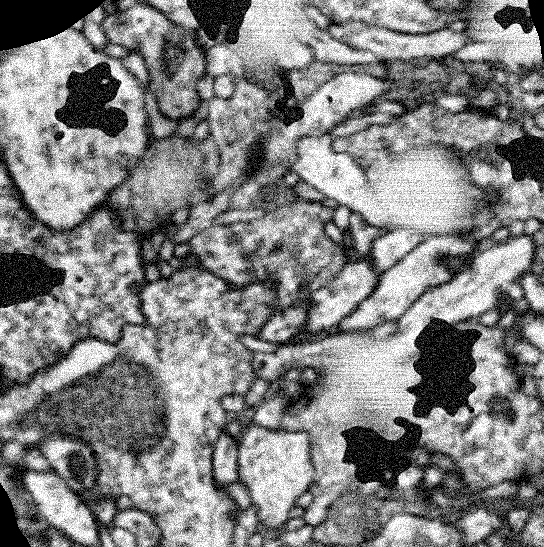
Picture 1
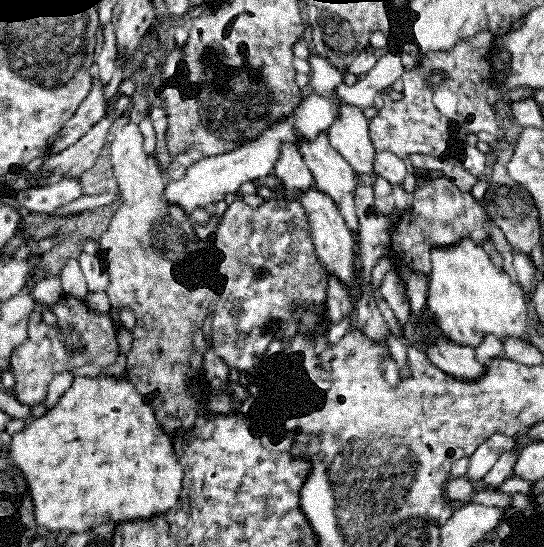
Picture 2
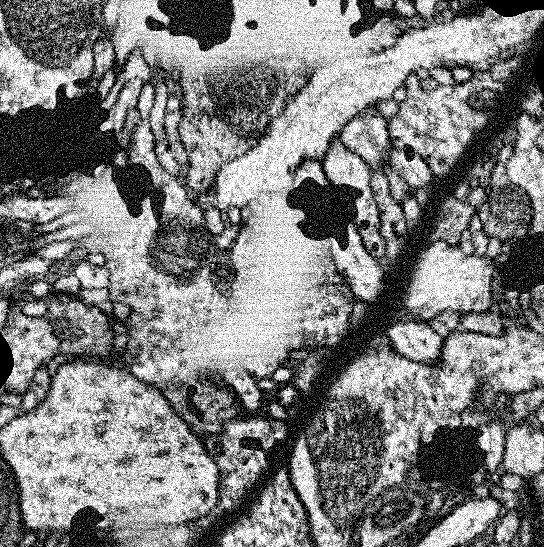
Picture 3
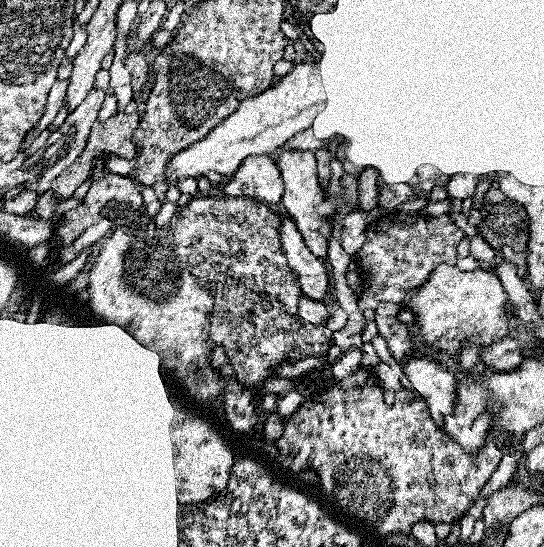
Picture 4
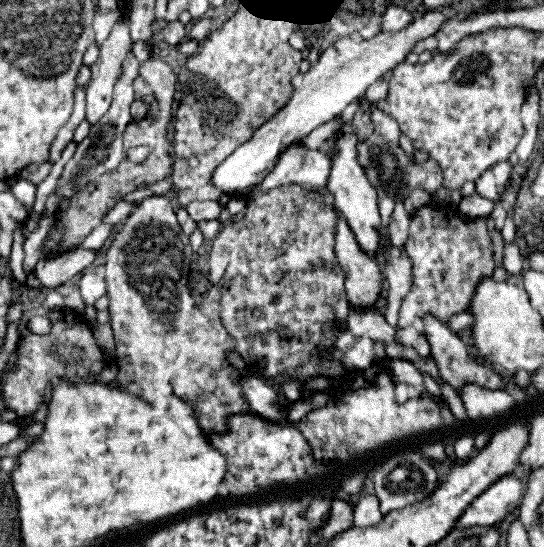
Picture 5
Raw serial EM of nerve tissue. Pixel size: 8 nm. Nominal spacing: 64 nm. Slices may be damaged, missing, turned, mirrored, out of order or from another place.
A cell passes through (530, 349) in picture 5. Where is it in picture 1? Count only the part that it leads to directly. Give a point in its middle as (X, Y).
(274, 471)

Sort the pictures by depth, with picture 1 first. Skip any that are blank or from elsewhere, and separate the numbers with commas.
1, 2, 3, 4, 5

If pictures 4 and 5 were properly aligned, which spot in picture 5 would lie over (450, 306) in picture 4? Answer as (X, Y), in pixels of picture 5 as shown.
(490, 325)

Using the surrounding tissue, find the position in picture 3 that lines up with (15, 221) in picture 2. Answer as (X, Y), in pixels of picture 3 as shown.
(10, 234)

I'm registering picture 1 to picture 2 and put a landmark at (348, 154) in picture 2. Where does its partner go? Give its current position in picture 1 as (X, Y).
(419, 308)

